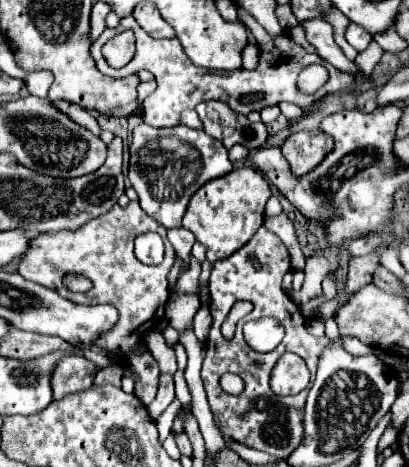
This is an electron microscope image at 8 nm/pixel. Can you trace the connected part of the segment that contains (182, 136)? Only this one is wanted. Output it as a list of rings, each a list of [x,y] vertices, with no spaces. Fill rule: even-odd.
[[[142,123],[132,133],[128,179],[140,197],[140,207],[146,213],[150,213],[150,217],[154,217],[156,221],[162,221],[162,225],[166,225],[166,229],[182,225],[182,217],[186,213],[186,207],[188,207],[192,195],[202,185],[206,185],[212,179],[218,179],[222,175],[228,175],[232,169],[234,167],[228,159],[228,151],[222,145],[222,141],[206,135],[204,131],[196,131],[196,129],[184,127],[184,125],[178,125],[174,129],[154,129],[154,127]]]

